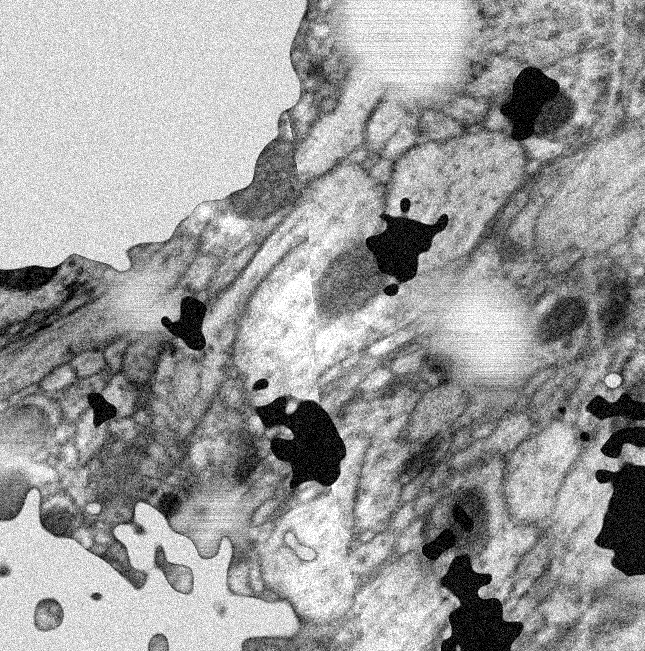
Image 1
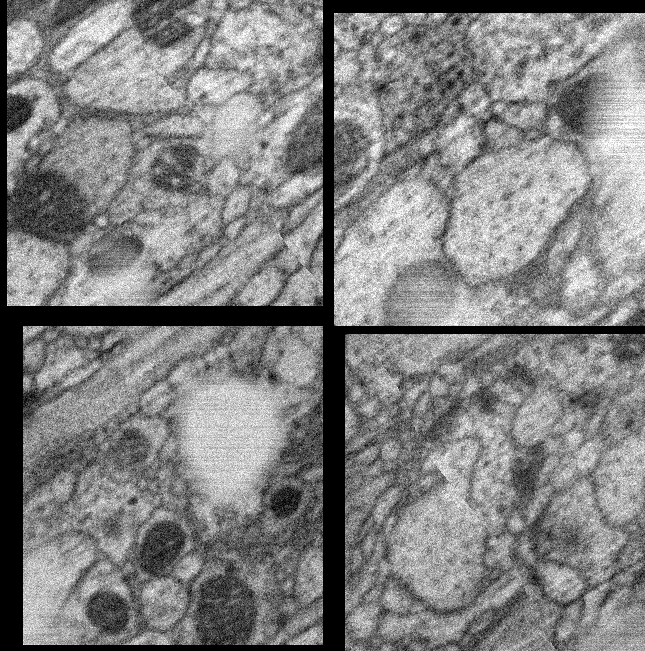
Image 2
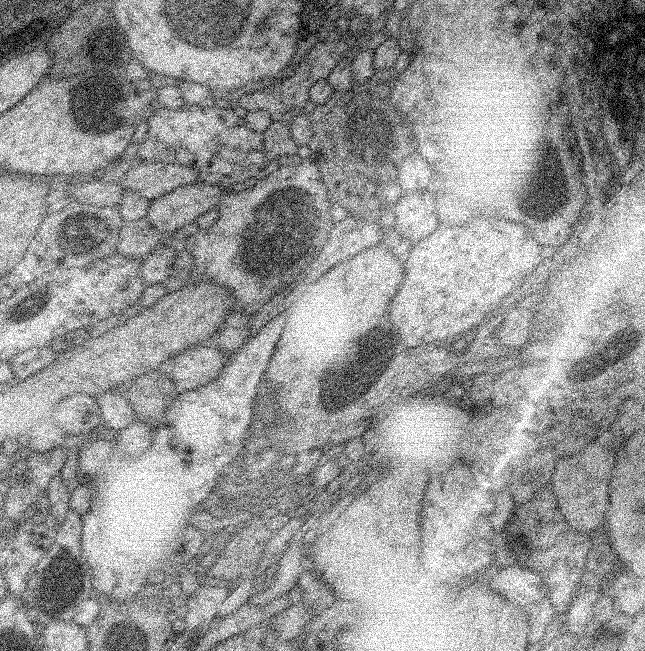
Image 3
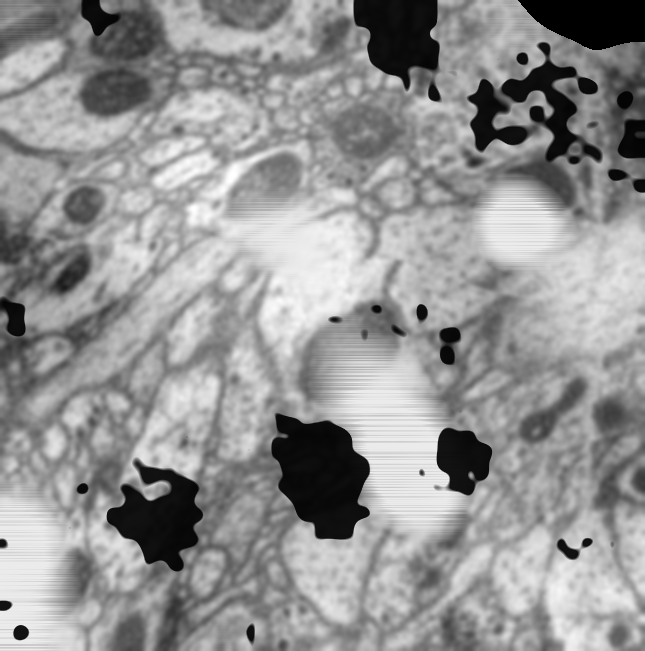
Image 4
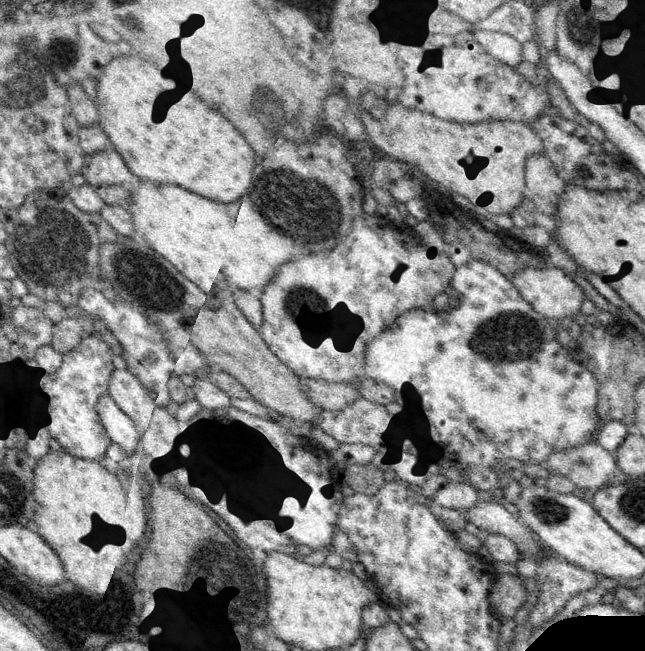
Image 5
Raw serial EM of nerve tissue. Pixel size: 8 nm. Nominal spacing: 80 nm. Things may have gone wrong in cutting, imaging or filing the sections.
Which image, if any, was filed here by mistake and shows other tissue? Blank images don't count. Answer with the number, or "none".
none

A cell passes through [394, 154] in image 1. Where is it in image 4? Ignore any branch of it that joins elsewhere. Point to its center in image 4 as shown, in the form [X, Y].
[396, 195]

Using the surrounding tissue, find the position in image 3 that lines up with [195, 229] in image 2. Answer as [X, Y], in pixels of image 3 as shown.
[104, 292]

